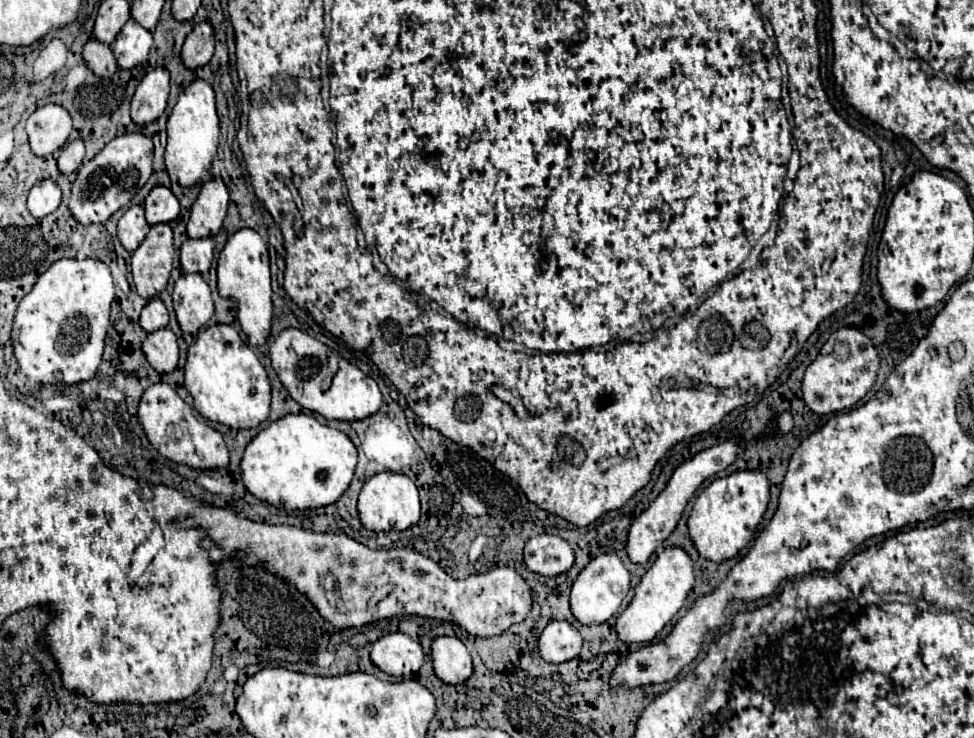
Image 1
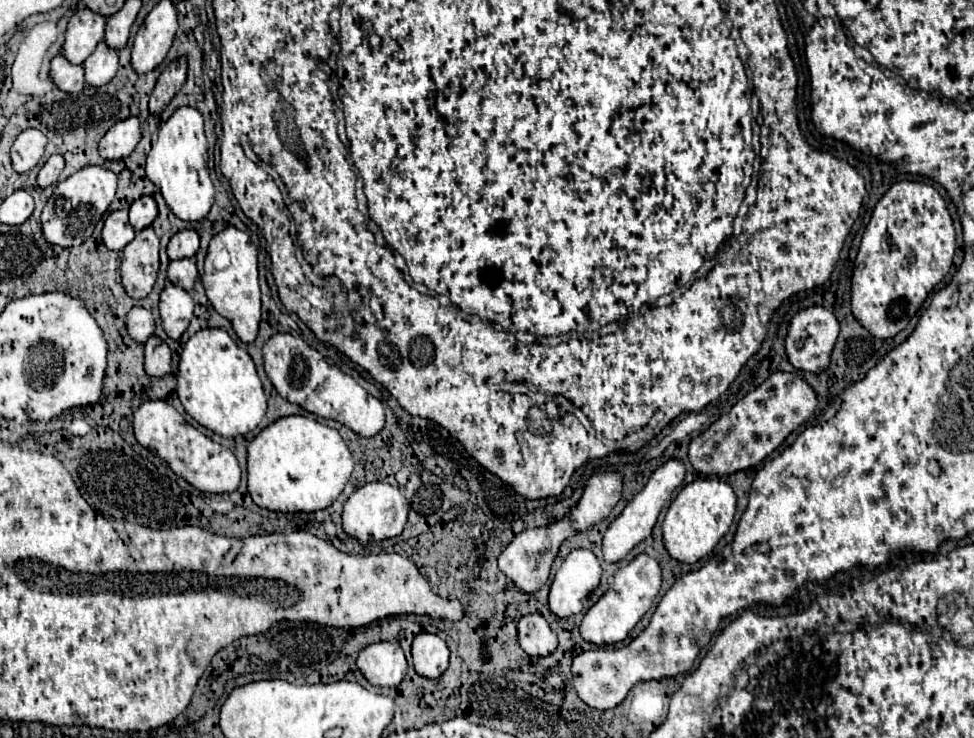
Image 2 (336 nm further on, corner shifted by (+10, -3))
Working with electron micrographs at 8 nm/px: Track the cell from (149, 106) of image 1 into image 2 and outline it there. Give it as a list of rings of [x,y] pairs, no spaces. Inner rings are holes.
[[[129,117],[117,125],[113,125],[99,143],[99,153],[109,159],[117,161],[133,153],[137,143],[141,141],[141,121],[139,117]]]

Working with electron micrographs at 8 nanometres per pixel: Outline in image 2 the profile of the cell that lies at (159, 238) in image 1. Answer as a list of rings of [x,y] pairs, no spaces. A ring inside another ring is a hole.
[[[153,227],[135,233],[135,239],[123,249],[121,279],[129,297],[145,299],[159,271],[159,237]]]

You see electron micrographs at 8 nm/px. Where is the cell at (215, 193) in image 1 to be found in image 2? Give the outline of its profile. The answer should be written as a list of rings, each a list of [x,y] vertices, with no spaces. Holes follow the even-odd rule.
[[[183,229],[175,233],[167,245],[169,259],[193,257],[197,251],[199,251],[199,235],[195,229]]]

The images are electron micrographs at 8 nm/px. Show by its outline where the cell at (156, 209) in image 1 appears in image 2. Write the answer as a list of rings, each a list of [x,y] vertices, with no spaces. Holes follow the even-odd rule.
[[[141,197],[133,201],[129,209],[129,221],[135,229],[145,229],[149,227],[157,217],[157,203],[153,197]]]

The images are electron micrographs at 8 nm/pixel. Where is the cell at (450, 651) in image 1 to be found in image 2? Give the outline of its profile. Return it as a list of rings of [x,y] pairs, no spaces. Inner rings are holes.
[[[419,633],[413,639],[411,655],[413,655],[415,671],[421,677],[437,679],[449,667],[449,649],[447,649],[447,643],[441,637],[431,635],[431,633]]]

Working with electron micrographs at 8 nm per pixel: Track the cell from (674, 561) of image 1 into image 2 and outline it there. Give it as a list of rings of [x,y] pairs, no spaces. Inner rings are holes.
[[[645,553],[637,555],[629,565],[621,567],[615,573],[613,585],[585,613],[585,617],[581,621],[583,639],[589,643],[595,643],[595,645],[621,643],[629,635],[629,631],[643,619],[643,615],[651,607],[653,599],[659,595],[659,589],[661,589],[661,567],[659,567],[659,563]]]

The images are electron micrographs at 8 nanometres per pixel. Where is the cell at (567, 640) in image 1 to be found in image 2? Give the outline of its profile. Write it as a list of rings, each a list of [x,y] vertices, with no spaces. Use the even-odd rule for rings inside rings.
[[[539,613],[521,617],[521,621],[517,623],[517,631],[519,645],[529,657],[547,657],[557,649],[557,635]]]

